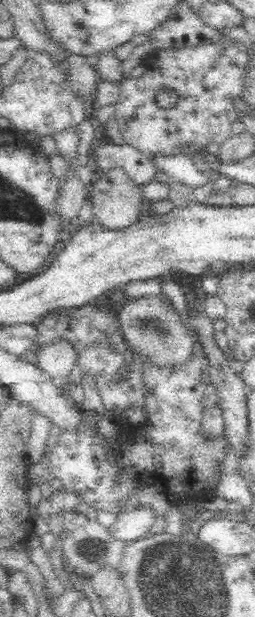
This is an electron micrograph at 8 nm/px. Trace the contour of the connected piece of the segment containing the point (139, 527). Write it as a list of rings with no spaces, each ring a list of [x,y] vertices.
[[[135,510],[117,516],[115,521],[106,528],[108,538],[115,542],[135,541],[137,537],[145,536],[145,532],[150,529],[157,529],[154,518],[150,516],[150,512],[143,510]]]

